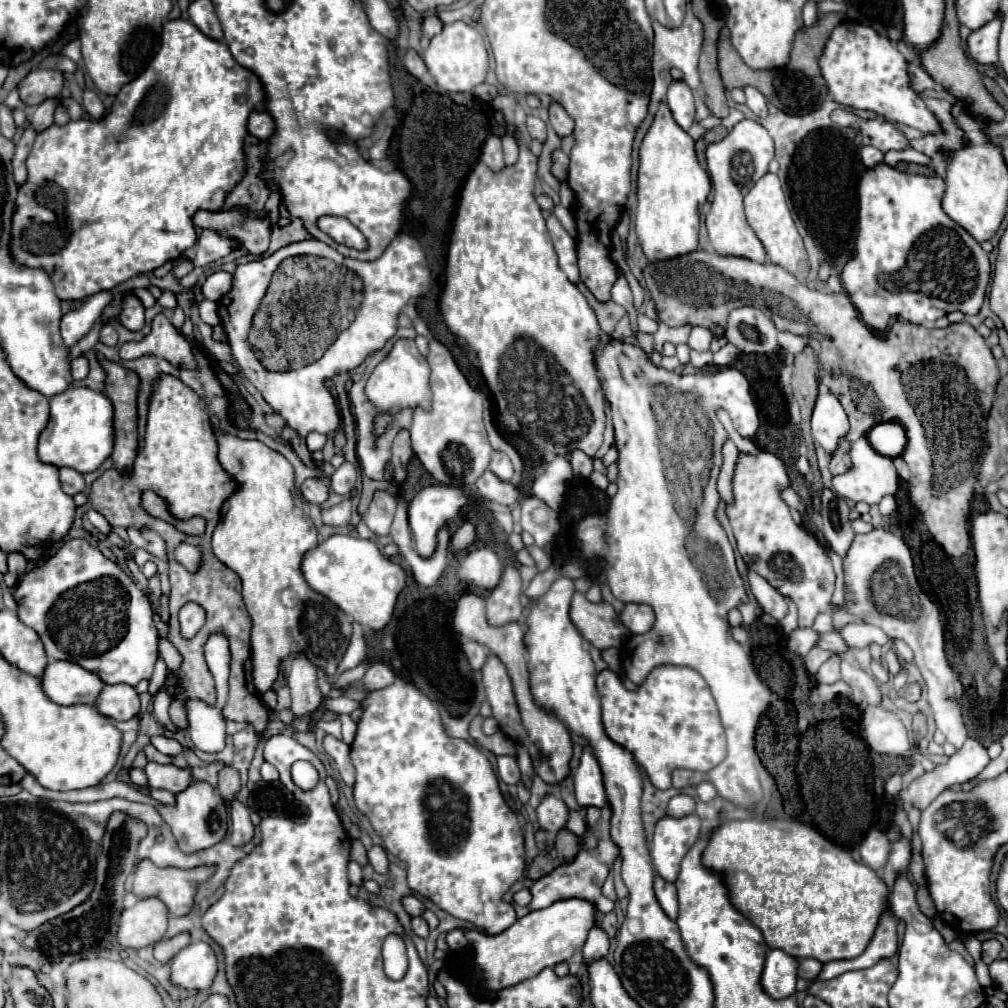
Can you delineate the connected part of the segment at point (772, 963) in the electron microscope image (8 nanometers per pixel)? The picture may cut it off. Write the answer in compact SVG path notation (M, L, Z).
M768 950L764 972L762 972L762 986L772 998L786 998L796 992L796 978L798 978L798 958L786 954L784 950Z

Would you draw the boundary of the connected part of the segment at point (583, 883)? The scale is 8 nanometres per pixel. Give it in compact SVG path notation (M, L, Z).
M606 804L602 808L596 808L596 806L586 808L586 832L582 836L582 846L580 846L578 854L574 856L574 860L554 868L548 876L536 880L530 886L530 890L532 890L532 902L528 906L530 910L546 908L548 904L554 904L556 900L564 900L564 898L592 900L604 914L616 910L616 904L612 900L604 898L604 894L602 894L602 884L604 884L614 860L620 856L620 848L610 838L610 818L612 818L610 804Z

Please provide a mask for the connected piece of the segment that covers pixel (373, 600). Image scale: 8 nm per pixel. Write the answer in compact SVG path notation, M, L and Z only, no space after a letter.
M330 536L314 550L306 552L302 572L312 590L320 592L348 616L352 616L352 620L362 626L370 626L372 630L384 630L388 626L398 594L406 586L404 568L384 556L374 542L358 536Z

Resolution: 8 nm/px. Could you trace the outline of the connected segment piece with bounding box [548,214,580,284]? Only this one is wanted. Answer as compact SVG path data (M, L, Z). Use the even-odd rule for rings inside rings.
M554 214L548 216L548 232L554 242L554 250L558 254L560 268L564 270L564 274L568 276L570 282L578 284L580 274L578 274L578 252L576 252L574 238L564 230L564 226L560 224L560 220Z

